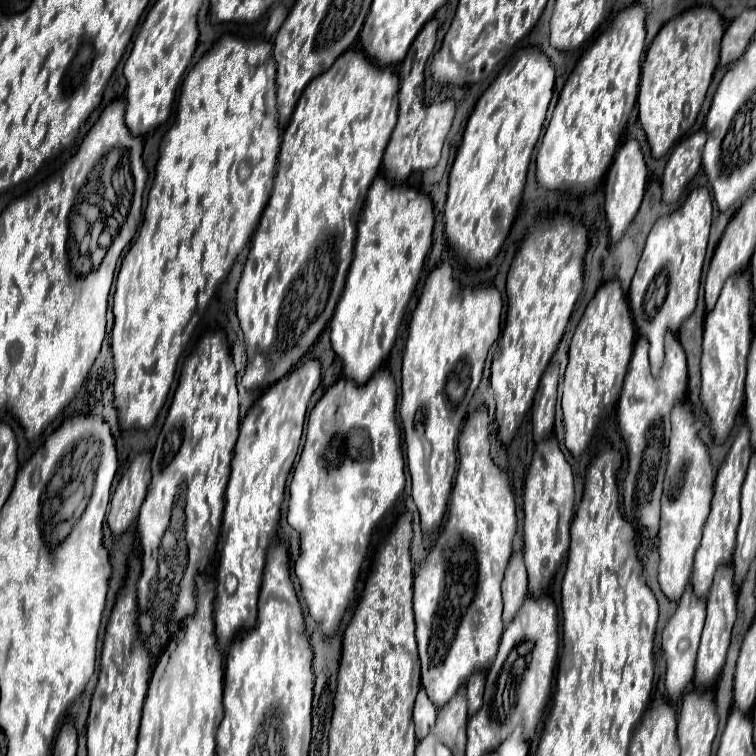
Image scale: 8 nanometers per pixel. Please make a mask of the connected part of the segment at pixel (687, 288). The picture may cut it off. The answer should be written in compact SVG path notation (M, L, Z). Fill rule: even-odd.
M705 187L693 189L683 205L671 215L659 217L647 237L641 261L629 289L629 303L633 311L635 327L651 343L649 361L651 373L659 375L663 363L663 337L665 333L677 333L681 323L693 313L699 293L701 269L707 251L709 227L711 227L711 195Z

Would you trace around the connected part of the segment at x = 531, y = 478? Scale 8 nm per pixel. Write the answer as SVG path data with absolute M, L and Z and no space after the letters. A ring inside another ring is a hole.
M551 435L535 447L523 487L523 513L525 513L523 541L525 541L525 567L529 575L531 595L541 595L547 589L557 565L561 563L563 555L569 549L569 525L573 519L573 501L575 501L575 489L573 489L571 465L565 461L557 439Z

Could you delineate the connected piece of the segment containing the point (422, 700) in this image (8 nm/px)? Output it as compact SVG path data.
M419 689L419 695L415 699L415 709L413 709L413 723L415 723L415 735L417 741L425 739L427 733L431 731L431 727L437 721L437 709L435 705L429 701L429 697L425 695L425 689Z

